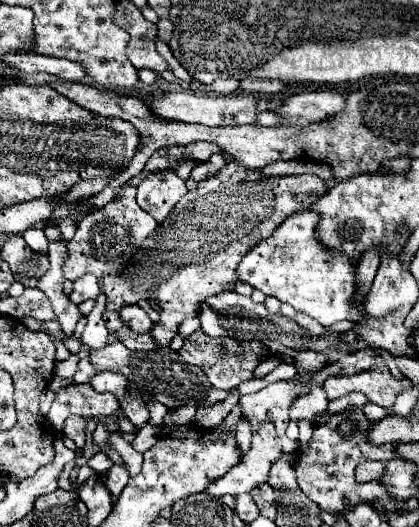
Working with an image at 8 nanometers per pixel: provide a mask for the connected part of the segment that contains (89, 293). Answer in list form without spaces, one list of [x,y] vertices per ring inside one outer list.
[[[83,275],[83,277],[79,277],[79,279],[73,283],[73,293],[71,293],[69,299],[71,299],[71,303],[79,305],[79,303],[85,301],[85,299],[95,299],[99,293],[101,293],[101,289],[99,289],[97,277]]]

